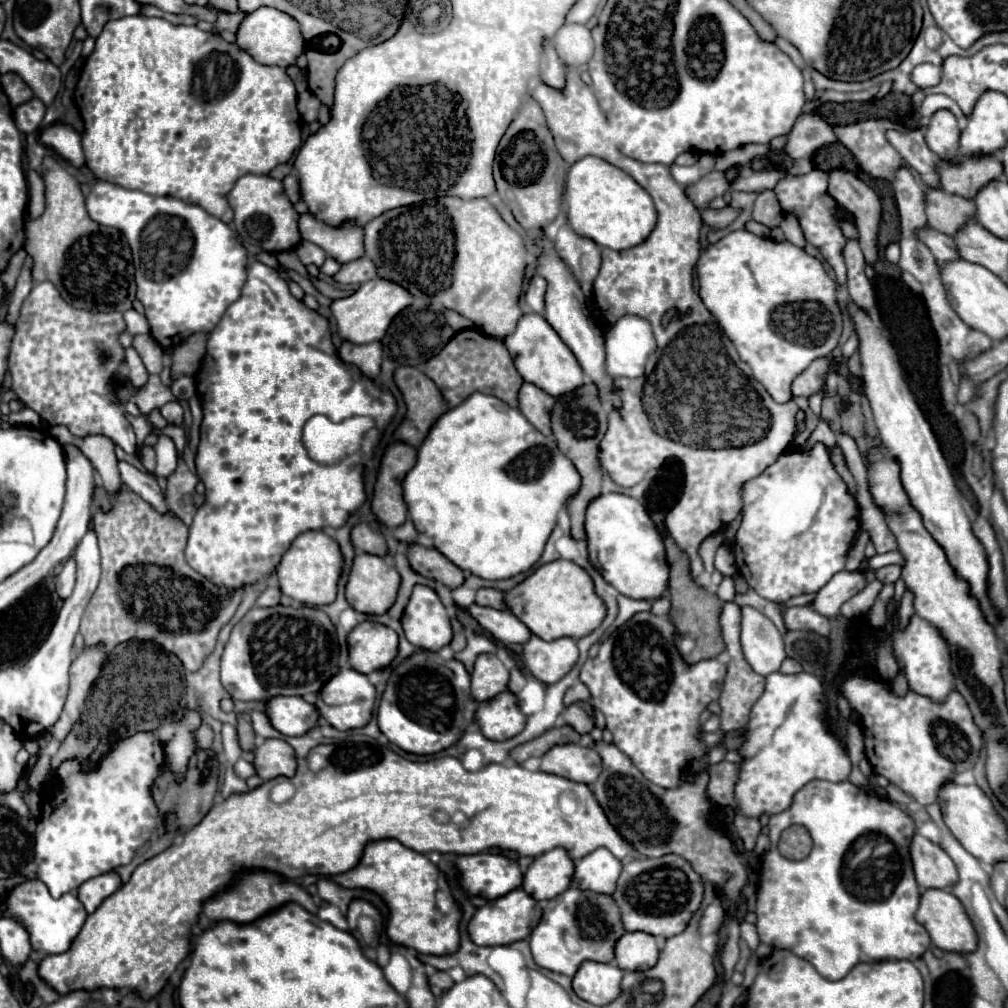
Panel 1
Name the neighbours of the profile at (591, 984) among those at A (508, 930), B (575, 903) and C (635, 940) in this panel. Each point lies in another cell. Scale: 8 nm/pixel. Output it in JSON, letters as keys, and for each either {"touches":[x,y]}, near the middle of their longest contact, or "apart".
{"A":"apart","B":{"touches":[591,961]},"C":{"touches":[618,966]}}

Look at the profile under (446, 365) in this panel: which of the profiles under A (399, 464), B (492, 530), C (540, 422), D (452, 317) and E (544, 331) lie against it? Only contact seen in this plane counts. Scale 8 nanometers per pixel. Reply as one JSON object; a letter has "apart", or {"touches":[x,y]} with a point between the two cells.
{"A":"apart","B":{"touches":[487,394]},"C":{"touches":[517,394]},"D":{"touches":[464,329]},"E":{"touches":[513,361]}}

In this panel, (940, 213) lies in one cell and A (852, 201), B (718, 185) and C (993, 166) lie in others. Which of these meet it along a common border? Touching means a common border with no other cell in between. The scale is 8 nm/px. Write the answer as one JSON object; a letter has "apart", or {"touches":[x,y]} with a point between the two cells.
{"A":"apart","B":"apart","C":{"touches":[956,195]}}

